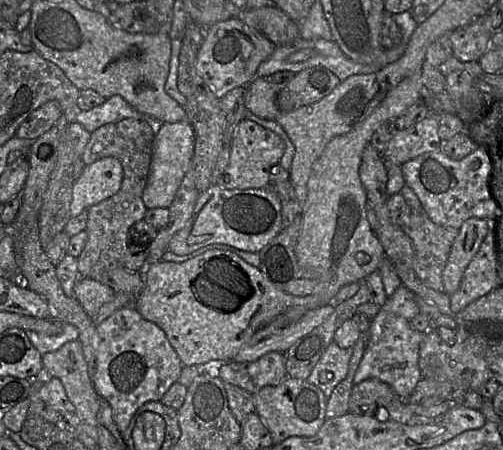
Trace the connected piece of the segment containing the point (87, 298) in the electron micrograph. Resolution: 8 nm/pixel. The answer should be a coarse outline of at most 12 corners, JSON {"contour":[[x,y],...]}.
{"contour":[[79,278],[73,295],[94,318],[101,306],[115,296],[108,285]]}

